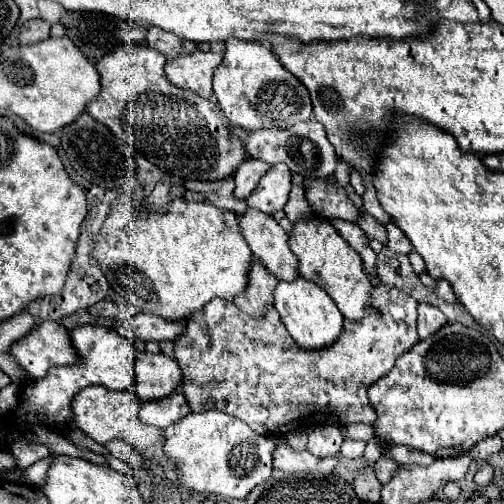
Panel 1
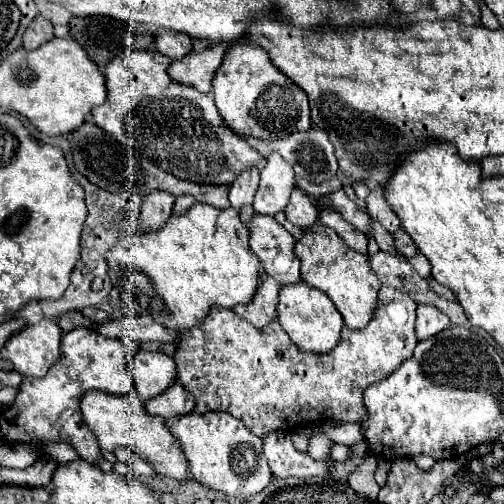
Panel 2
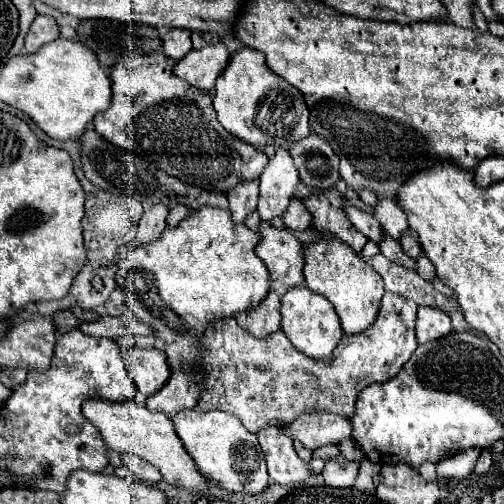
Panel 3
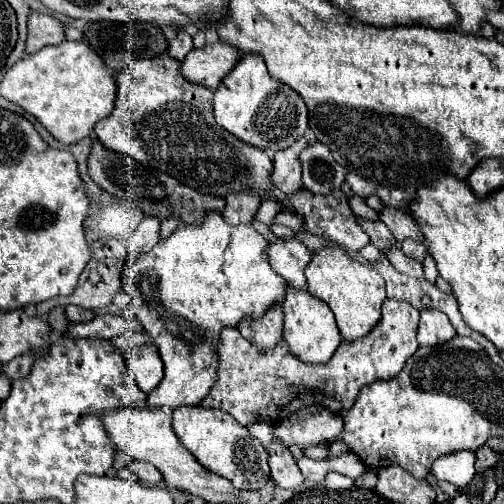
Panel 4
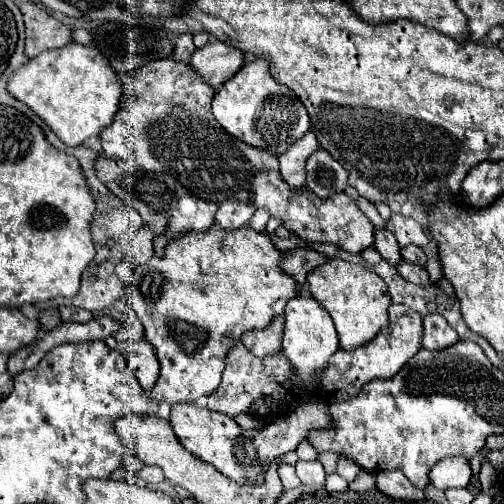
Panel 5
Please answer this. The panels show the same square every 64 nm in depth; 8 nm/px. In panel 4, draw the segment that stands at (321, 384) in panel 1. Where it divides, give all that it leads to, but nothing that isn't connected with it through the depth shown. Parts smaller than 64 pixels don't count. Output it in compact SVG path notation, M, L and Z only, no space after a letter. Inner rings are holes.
M388 298L382 306L380 324L368 336L342 342L326 364L304 364L294 360L284 340L272 350L258 350L238 330L228 328L220 336L218 382L200 404L204 408L222 408L244 426L252 422L276 422L310 404L322 404L332 412L340 412L352 406L362 386L376 380L390 380L404 368L406 360L418 350L416 332L418 310Z

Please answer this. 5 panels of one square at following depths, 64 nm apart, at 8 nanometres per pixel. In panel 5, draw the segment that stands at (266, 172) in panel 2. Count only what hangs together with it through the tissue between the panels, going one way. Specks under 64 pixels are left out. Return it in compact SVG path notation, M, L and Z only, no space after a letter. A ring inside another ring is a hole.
M312 132L304 134L296 144L292 144L284 154L278 156L280 160L280 174L284 182L288 182L292 188L302 188L306 182L306 160L316 152L318 142ZM256 210L254 212L254 216L252 216L252 220L248 222L248 226L250 228L254 228L256 232L264 232L266 230L266 222L268 222L268 212L264 212L264 210Z

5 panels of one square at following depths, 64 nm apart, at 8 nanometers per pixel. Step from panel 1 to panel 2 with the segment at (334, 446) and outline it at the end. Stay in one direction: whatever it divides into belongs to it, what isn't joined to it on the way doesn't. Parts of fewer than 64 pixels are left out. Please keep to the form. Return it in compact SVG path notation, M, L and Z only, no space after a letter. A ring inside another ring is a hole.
M314 434L310 438L310 446L308 446L308 454L314 458L314 460L326 460L328 452L330 452L330 446L332 442L328 438L324 438L322 434Z

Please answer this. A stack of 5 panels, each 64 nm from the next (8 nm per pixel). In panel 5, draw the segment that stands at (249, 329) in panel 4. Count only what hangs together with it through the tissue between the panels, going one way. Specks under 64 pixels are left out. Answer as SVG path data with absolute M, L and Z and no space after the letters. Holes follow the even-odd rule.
M284 318L274 320L272 326L256 332L246 332L242 344L258 358L276 354L282 344L282 328L284 328Z

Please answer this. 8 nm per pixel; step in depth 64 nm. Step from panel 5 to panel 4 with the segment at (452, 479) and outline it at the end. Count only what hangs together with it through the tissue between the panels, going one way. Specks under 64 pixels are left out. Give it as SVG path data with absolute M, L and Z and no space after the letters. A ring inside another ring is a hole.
M456 452L452 456L440 456L432 464L432 474L436 480L444 480L454 486L468 486L474 476L474 460L474 452Z

